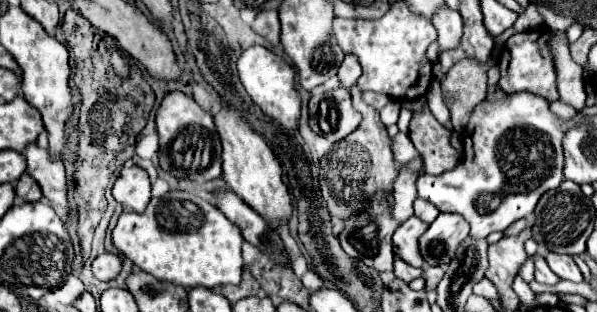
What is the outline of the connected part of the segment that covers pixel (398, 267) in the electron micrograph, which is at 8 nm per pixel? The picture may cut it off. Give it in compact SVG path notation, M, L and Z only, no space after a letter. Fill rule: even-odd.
M395 258L395 270L393 272L397 278L401 278L405 282L411 282L411 280L423 276L423 268L413 268L407 262L403 262L401 258Z

